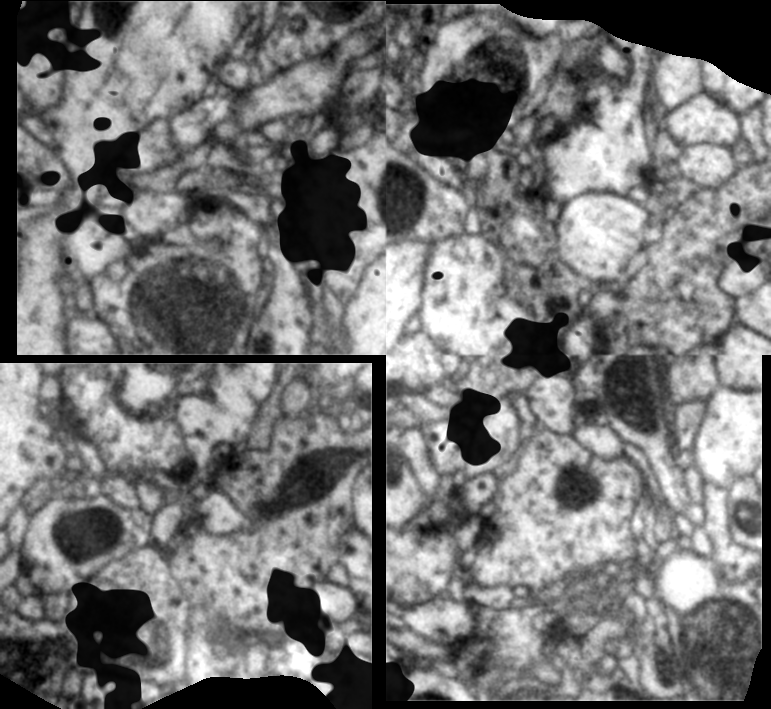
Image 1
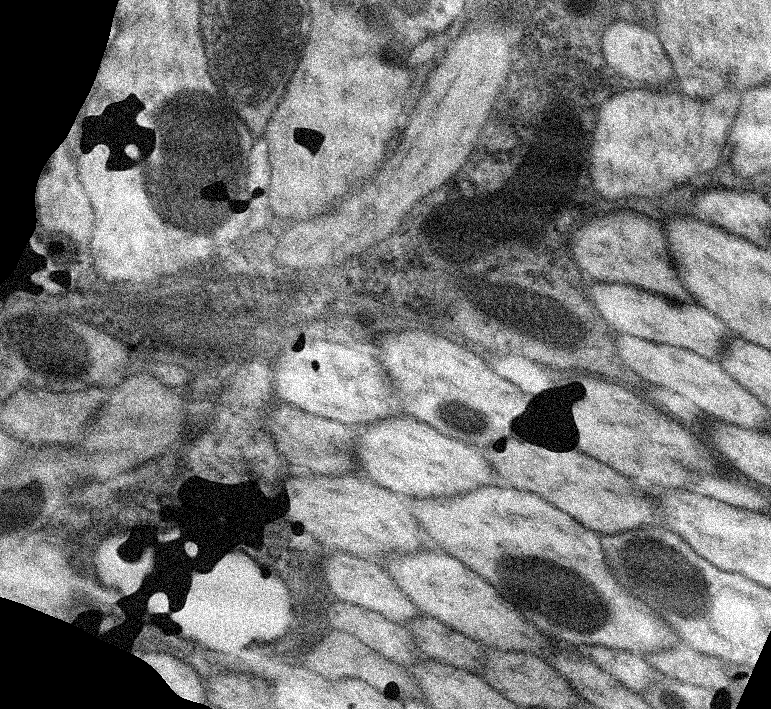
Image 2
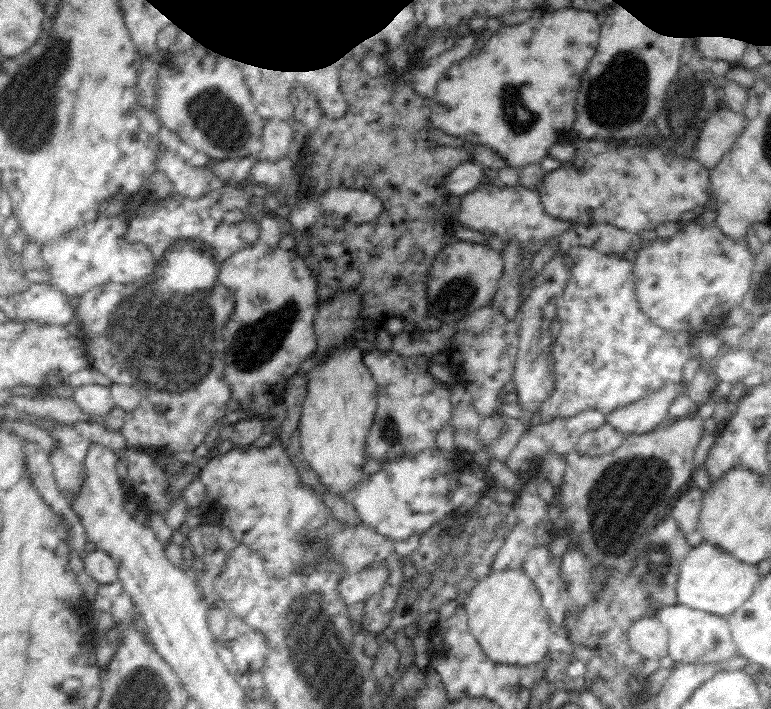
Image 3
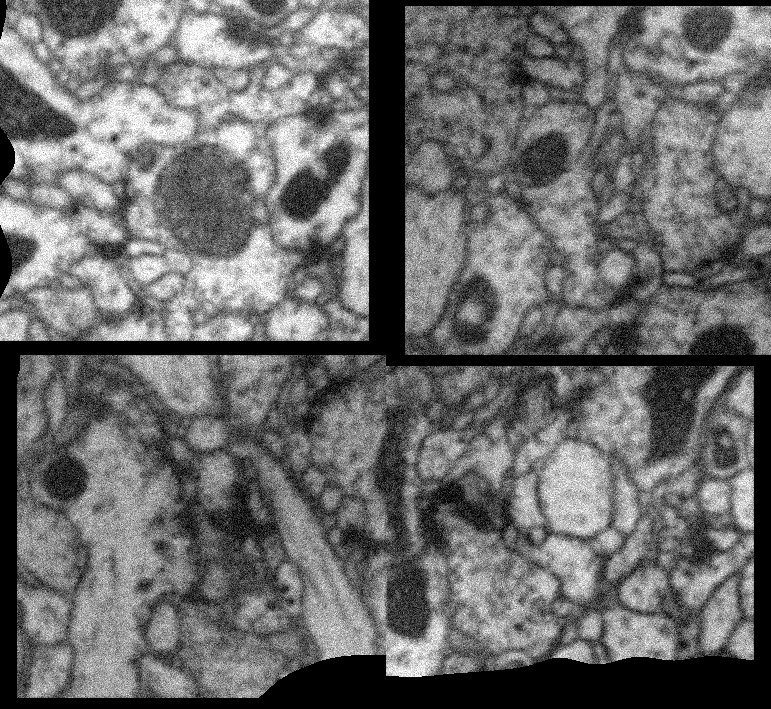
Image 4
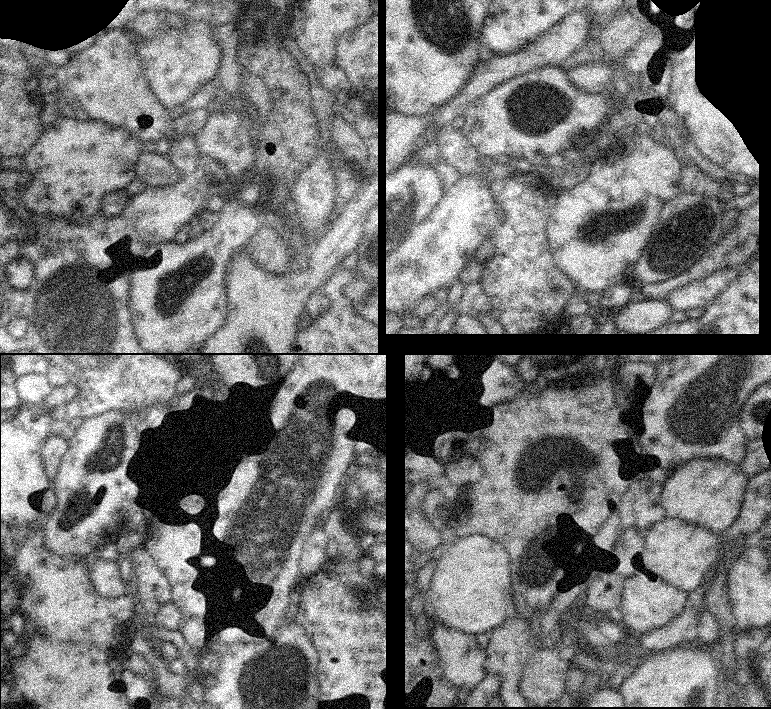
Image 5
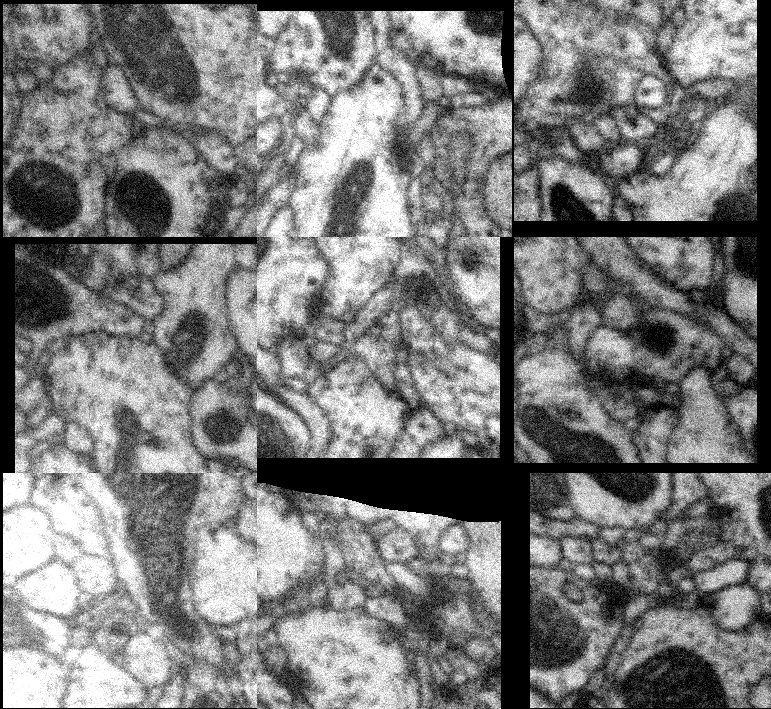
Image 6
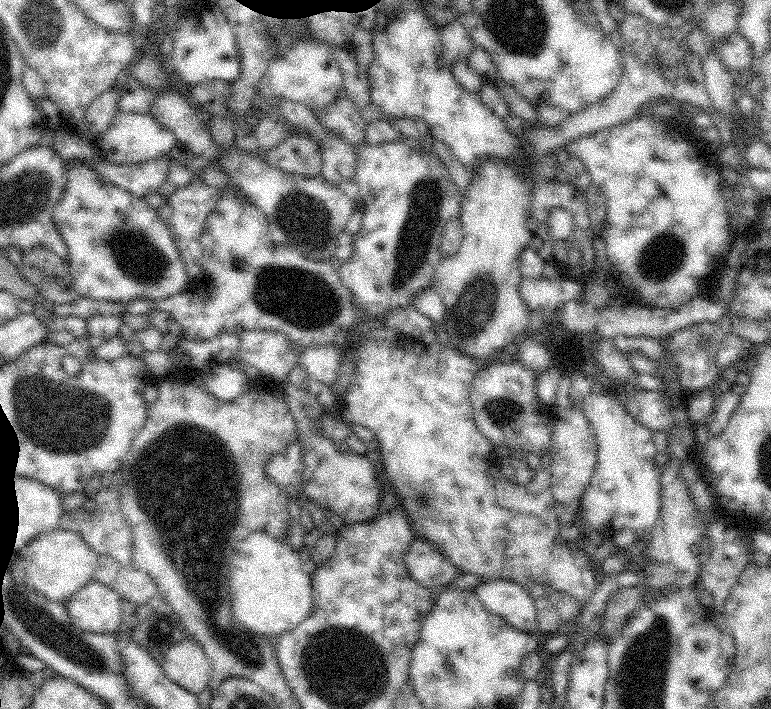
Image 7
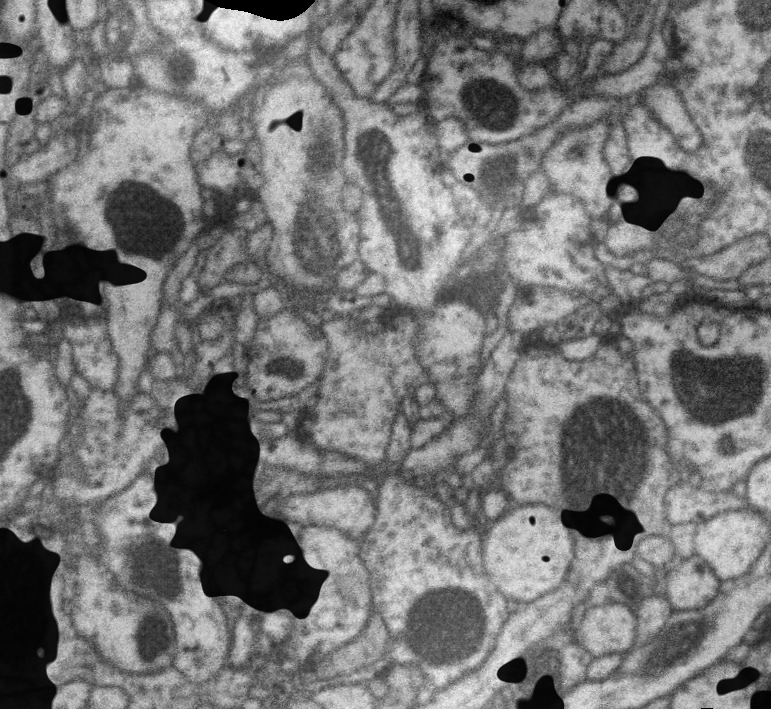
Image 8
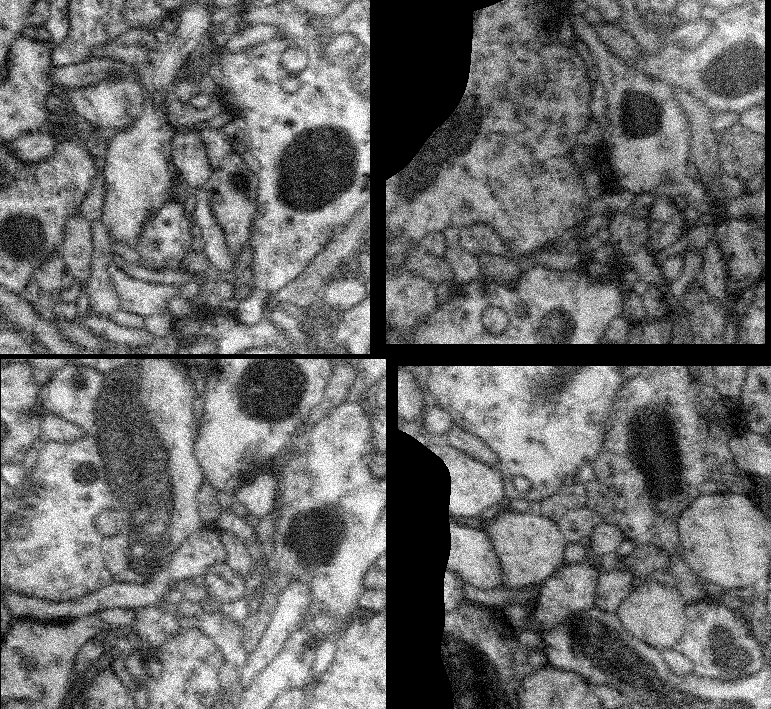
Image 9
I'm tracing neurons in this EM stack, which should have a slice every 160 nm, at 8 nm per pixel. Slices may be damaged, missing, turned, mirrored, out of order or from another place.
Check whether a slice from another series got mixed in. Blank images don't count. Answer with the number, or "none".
2

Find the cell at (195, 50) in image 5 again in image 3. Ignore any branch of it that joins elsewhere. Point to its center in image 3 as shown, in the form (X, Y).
(277, 140)

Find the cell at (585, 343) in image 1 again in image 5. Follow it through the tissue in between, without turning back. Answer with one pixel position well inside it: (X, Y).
(509, 649)

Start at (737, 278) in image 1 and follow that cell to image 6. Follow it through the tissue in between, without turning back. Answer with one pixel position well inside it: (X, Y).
(94, 576)

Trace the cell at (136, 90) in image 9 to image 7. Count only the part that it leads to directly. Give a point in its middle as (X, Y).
(430, 569)

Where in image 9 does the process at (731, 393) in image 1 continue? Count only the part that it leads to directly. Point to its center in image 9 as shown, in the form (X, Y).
(462, 486)

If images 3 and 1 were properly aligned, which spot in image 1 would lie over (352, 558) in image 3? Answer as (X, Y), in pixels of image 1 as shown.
(435, 210)

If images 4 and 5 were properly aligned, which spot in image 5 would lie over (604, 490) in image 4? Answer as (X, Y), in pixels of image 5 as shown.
(499, 587)

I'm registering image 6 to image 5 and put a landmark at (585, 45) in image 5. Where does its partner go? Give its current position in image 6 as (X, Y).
(606, 277)

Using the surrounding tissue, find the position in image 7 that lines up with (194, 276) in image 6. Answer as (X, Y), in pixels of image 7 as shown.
(469, 273)

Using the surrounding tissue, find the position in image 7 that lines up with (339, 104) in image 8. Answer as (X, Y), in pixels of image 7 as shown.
(462, 142)

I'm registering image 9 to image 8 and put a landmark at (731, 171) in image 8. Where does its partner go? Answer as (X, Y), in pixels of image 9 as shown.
(493, 147)

